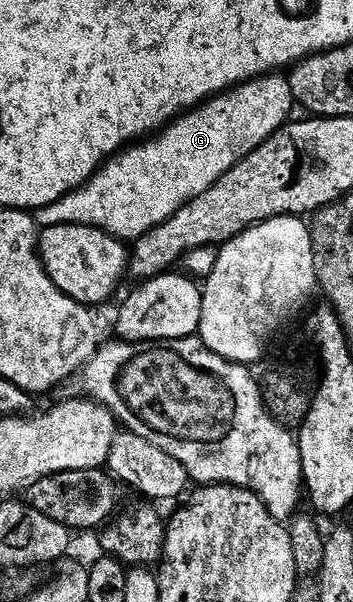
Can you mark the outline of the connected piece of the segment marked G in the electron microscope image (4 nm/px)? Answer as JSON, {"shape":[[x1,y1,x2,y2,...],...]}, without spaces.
{"shape":[[258,75,239,84,233,91,217,94,193,111,169,122,157,135,141,143,131,144,125,151,107,160,81,189,49,206,49,220,54,223,93,225,95,229,104,229,119,239,137,239,164,223,191,197,199,197,201,193,211,189,226,172,234,168,243,156,242,145,251,144,250,137,271,137,277,129,291,120,290,112,293,109,296,109,296,102,285,76]]}

